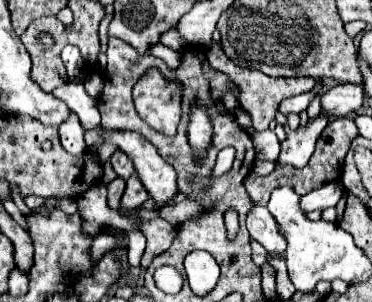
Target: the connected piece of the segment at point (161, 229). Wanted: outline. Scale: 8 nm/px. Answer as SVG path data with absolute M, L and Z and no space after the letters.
M157 218L157 220L143 220L139 228L147 236L147 248L141 258L141 270L145 270L157 254L169 248L169 244L173 242L173 236L177 234L177 226L165 222L163 218Z

